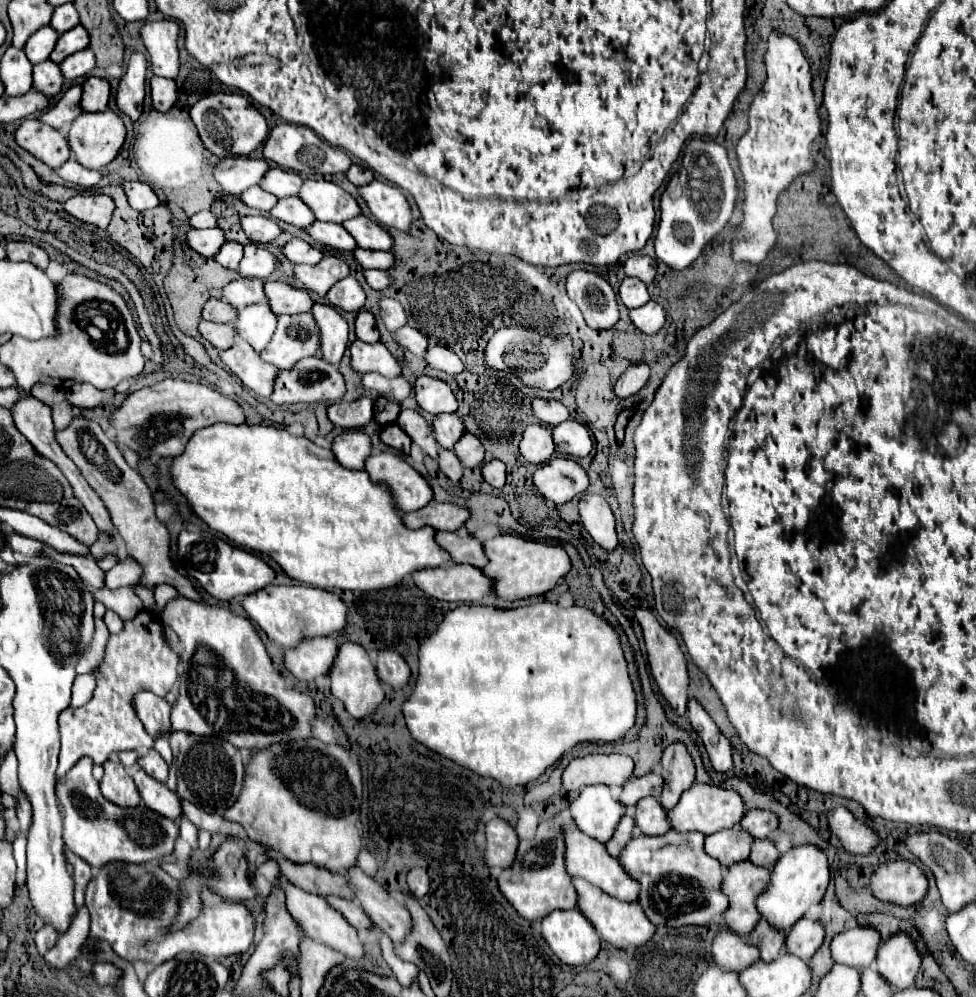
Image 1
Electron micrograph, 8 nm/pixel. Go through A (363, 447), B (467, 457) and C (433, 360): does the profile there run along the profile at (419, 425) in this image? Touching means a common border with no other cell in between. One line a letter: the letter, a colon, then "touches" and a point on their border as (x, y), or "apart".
A: apart
B: apart
C: apart

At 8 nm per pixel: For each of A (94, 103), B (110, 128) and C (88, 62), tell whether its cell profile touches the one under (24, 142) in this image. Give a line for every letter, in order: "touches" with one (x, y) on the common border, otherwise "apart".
A: apart
B: touches (67, 145)
C: apart

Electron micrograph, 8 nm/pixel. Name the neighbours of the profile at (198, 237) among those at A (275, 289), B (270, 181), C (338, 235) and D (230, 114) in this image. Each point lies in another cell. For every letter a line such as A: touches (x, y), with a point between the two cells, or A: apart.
A: apart
B: apart
C: apart
D: apart

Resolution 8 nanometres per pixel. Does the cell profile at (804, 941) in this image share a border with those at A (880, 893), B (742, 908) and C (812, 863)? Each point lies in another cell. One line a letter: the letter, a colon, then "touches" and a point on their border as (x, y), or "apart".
A: apart
B: apart
C: touches (794, 924)

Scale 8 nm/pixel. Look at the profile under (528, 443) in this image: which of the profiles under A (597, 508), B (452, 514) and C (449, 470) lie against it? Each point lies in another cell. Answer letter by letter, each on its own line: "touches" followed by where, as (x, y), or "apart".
A: apart
B: apart
C: apart

